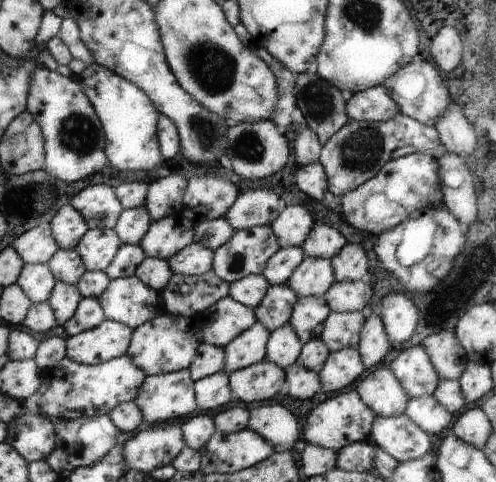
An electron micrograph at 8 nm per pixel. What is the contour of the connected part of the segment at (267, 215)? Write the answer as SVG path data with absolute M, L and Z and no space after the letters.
M266 188L248 189L241 195L242 200L238 200L238 204L234 204L227 214L235 231L257 226L271 226L282 210L280 198Z

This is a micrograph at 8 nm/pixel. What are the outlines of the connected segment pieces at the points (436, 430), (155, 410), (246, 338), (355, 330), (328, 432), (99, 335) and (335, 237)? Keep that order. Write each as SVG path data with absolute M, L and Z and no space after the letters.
M433 395L409 399L405 415L429 434L440 434L452 422L452 414Z
M191 369L149 375L136 402L142 407L147 422L155 425L176 422L199 412L197 381Z
M256 322L226 347L226 372L232 374L265 359L271 332Z
M331 312L325 320L325 330L320 335L329 352L343 348L357 348L365 321L361 312Z
M356 390L339 393L338 396L328 396L322 404L318 404L306 418L304 439L314 446L329 448L338 452L341 448L370 439L370 431L375 420L375 414L366 406Z
M106 319L104 324L67 339L68 357L88 365L109 363L128 354L136 329Z
M316 221L301 247L302 252L305 252L305 258L331 260L346 246L346 242L348 240L336 228Z

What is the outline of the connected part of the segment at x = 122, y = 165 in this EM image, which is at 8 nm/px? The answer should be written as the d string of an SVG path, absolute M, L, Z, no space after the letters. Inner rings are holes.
M100 63L89 65L78 77L93 100L107 132L109 162L119 170L154 170L166 162L160 144L160 116L157 104L145 90Z

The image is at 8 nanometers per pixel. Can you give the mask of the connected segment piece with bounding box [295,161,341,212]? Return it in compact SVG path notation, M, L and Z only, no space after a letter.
M320 161L308 166L299 165L295 175L297 187L304 194L314 198L333 212L341 212L340 206L334 201L336 196L329 189L328 177Z

